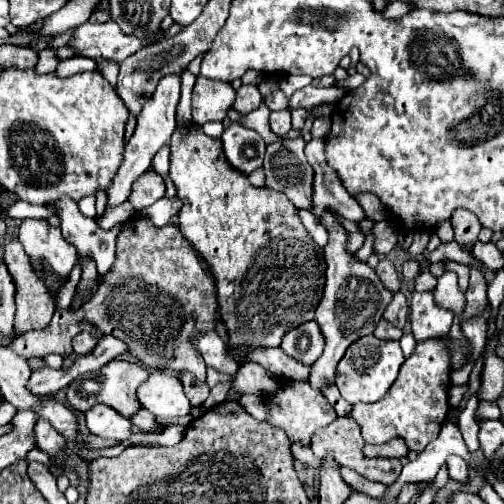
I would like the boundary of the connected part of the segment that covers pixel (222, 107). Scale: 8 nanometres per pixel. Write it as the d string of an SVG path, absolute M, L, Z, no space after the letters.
M199 75L193 87L193 121L197 125L203 125L207 121L223 121L233 101L235 89L231 83L211 81Z

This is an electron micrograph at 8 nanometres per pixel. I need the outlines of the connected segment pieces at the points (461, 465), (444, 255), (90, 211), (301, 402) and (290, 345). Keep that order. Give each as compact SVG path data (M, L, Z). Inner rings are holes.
M451 455L447 459L447 467L449 467L449 479L459 481L459 483L469 483L469 467L461 457Z
M456 241L441 243L437 249L425 254L425 262L429 264L443 261L443 259L449 259L466 266L469 265L469 267L477 263L477 259L462 251Z
M90 195L82 198L79 202L79 209L83 215L90 217L90 218L95 218L96 217L96 197L95 195Z
M289 381L281 385L281 389L267 399L267 407L269 407L269 423L281 427L291 441L301 441L305 445L309 445L315 429L337 419L335 409L329 405L329 401L319 391L315 391L307 381L305 383Z
M309 321L297 329L291 329L285 337L283 337L283 343L281 343L281 349L301 361L303 365L313 365L319 355L323 353L323 335L319 331L319 325L315 321Z

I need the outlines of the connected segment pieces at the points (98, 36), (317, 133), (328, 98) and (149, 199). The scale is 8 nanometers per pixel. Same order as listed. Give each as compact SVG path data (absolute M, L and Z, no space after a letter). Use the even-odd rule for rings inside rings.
M113 20L105 23L87 21L73 31L69 47L73 47L77 55L89 57L97 63L101 59L121 63L123 59L139 51L143 43L133 35L125 35Z
M325 117L325 119L315 119L315 123L313 123L313 127L311 127L311 133L313 133L313 137L323 139L323 137L327 135L329 127L331 127L331 119L329 119L329 117Z
M307 85L299 91L295 91L291 97L289 97L289 109L297 109L297 107L315 107L315 105L321 105L321 103L337 103L345 93L339 89L339 87L329 87L329 89L319 89L319 87L313 87L313 85Z
M147 171L143 173L135 185L133 185L133 191L129 195L129 201L131 205L135 207L135 211L141 211L149 205L153 205L157 199L161 199L165 195L165 183L163 183L163 177L155 171Z

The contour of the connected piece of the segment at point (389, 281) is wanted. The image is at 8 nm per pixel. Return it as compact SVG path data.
M380 260L379 267L375 269L376 274L378 277L381 277L381 281L391 289L391 291L399 291L399 277L397 277L397 271L395 267L393 267L392 262L389 260Z

